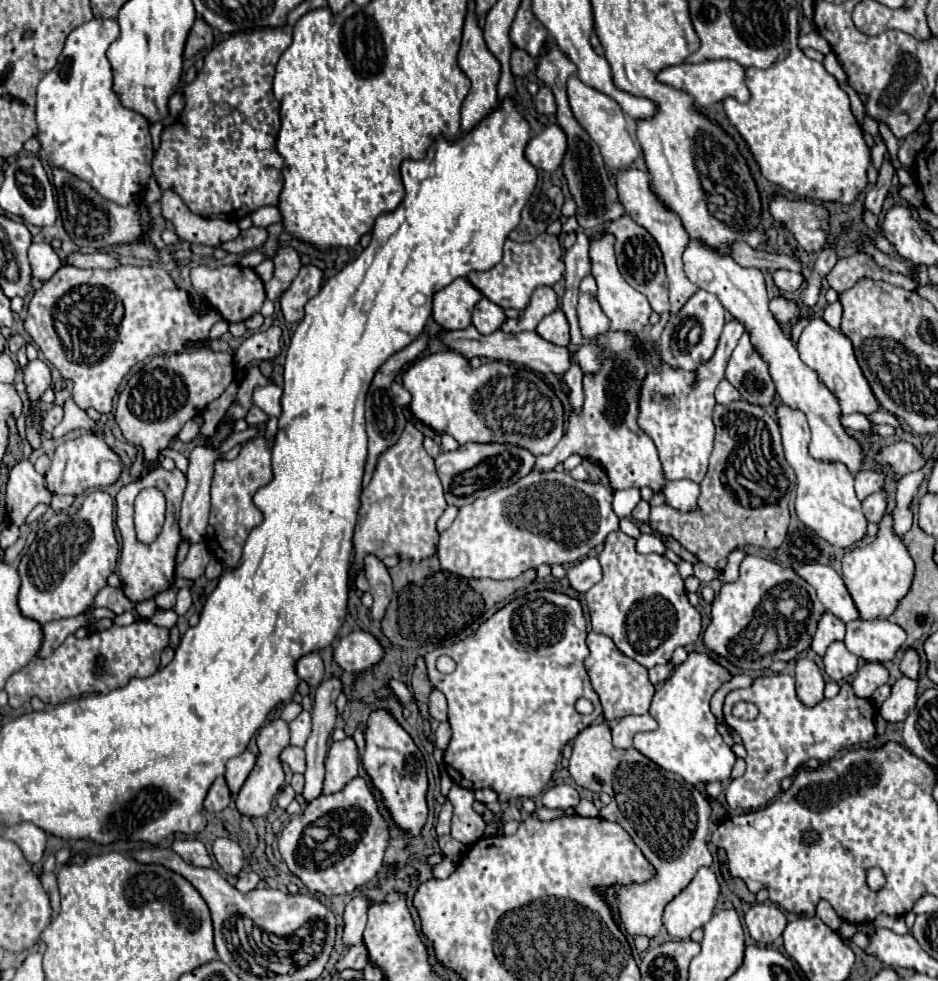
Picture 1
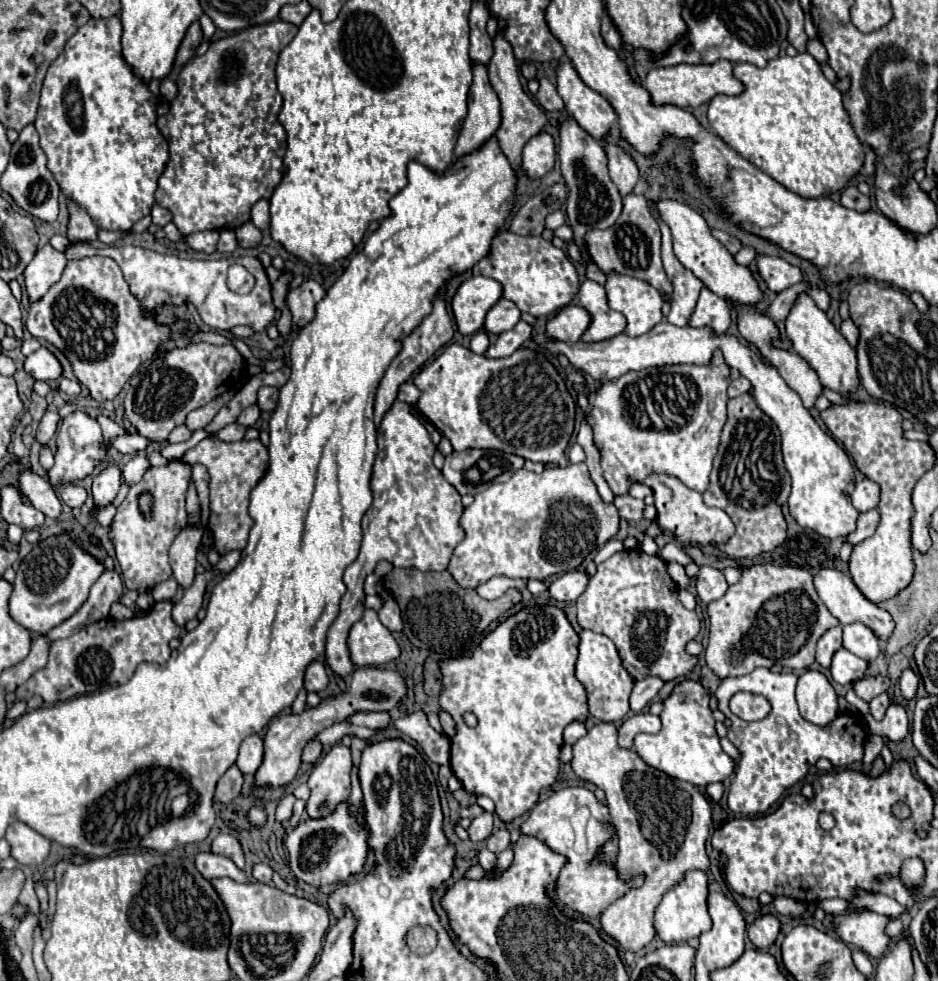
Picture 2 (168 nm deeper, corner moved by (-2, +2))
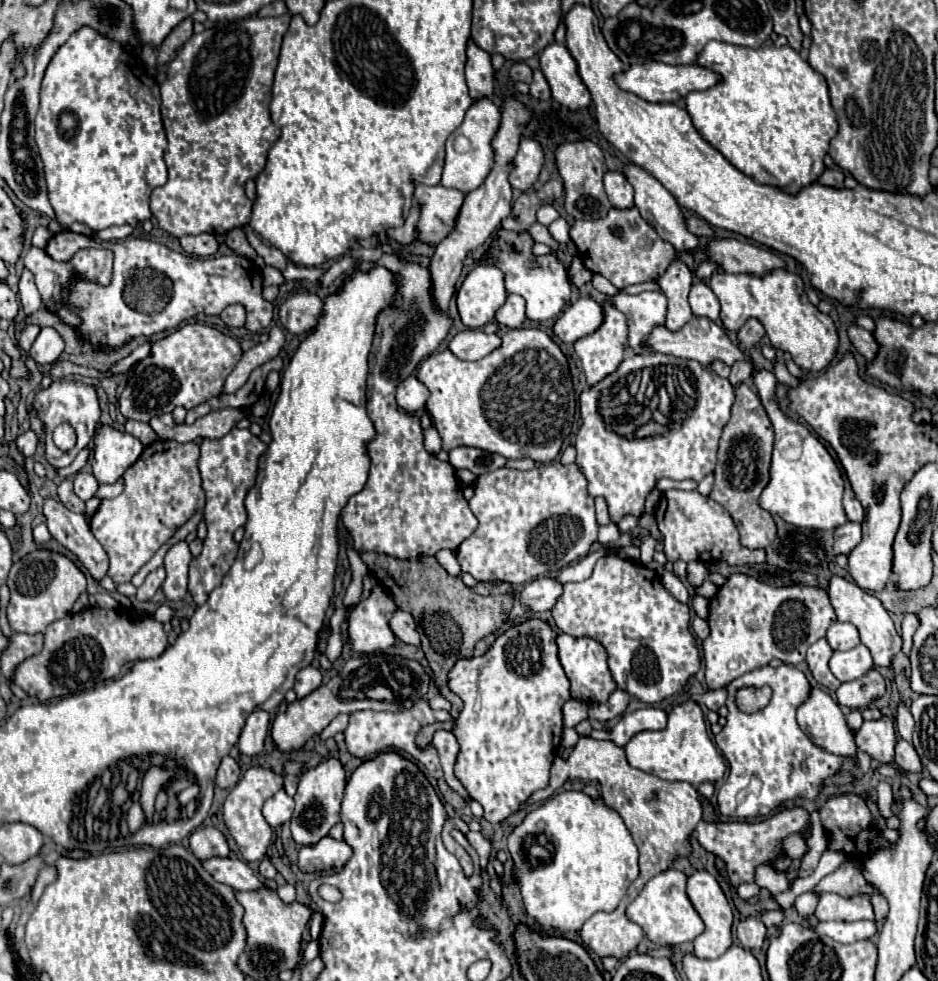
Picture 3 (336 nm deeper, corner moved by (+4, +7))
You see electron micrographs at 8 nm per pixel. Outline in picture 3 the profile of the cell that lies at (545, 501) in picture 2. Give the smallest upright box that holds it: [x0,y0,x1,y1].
[456,464,598,584]

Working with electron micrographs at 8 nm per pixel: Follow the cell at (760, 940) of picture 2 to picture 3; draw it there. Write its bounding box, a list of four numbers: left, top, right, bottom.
[736,916,766,950]

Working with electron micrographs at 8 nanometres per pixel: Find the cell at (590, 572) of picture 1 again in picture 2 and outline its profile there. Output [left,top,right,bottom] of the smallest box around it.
[548,571,588,601]

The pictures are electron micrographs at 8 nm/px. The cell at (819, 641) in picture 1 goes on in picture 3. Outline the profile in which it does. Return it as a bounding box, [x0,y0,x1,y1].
[808,638,840,690]

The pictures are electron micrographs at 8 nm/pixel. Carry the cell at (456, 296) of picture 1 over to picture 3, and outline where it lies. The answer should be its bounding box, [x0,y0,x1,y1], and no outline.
[456,266,504,328]

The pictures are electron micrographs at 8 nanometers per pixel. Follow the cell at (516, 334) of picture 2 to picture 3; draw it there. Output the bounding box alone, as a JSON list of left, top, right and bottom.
[448,330,502,360]

